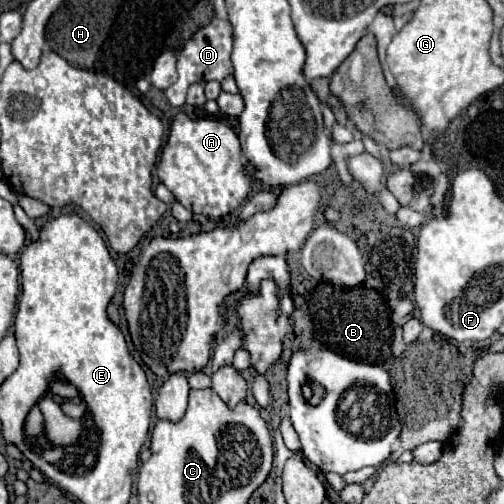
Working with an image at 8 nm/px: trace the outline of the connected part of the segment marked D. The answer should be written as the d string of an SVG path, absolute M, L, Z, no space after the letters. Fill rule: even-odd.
M210 20L206 26L198 28L190 40L184 42L180 54L178 54L178 80L166 90L166 96L172 106L182 106L186 102L186 90L194 82L208 82L208 80L224 80L228 74L232 74L232 24L228 20Z

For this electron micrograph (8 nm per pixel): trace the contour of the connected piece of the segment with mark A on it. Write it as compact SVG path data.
M178 112L170 124L168 142L162 148L156 174L184 208L212 220L232 214L250 192L250 176L242 166L238 136L230 126L215 117L190 120L184 112Z

